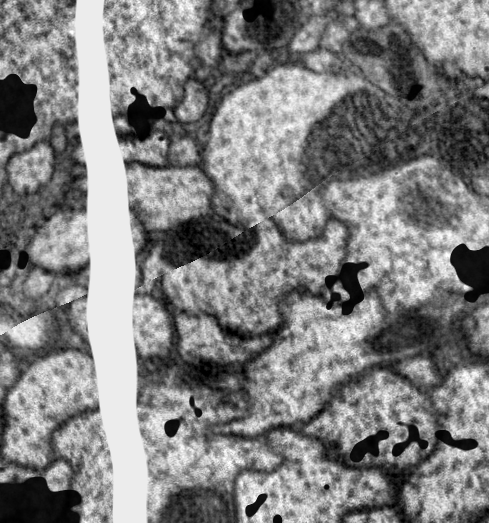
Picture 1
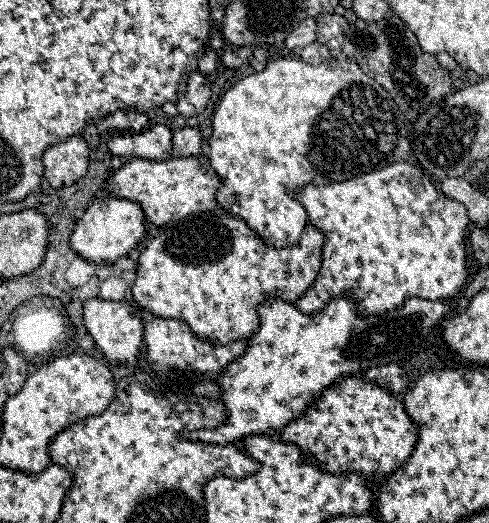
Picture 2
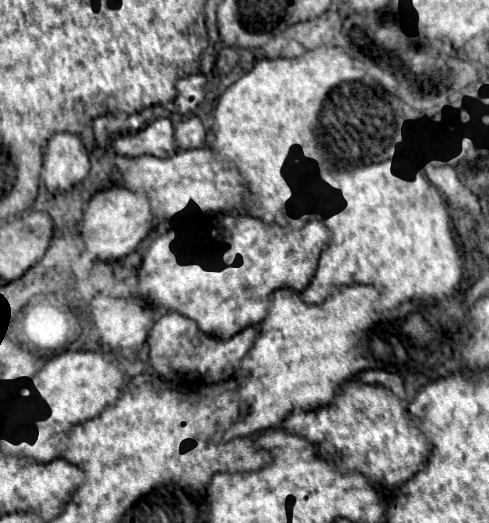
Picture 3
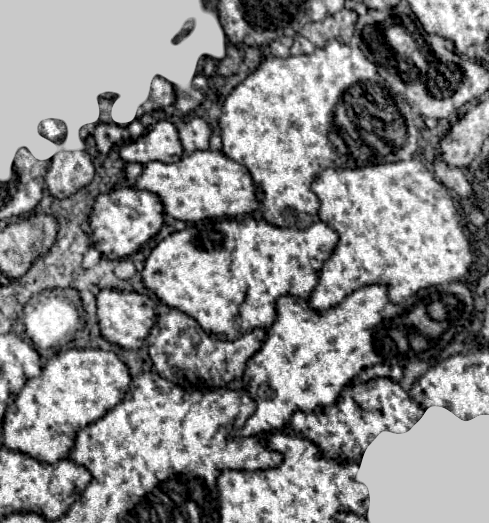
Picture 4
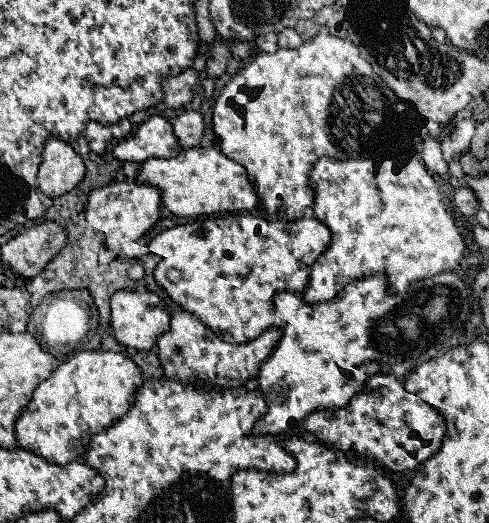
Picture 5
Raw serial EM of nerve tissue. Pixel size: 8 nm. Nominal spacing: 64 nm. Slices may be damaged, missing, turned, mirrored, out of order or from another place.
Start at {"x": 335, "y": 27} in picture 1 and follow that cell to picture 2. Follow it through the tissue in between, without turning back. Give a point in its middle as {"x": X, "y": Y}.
{"x": 332, "y": 30}

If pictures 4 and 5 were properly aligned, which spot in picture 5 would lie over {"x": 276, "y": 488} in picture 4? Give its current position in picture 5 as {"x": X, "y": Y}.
{"x": 285, "y": 492}

